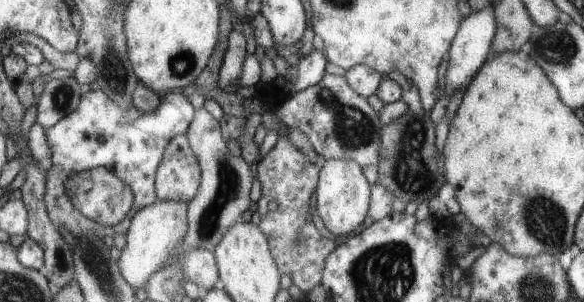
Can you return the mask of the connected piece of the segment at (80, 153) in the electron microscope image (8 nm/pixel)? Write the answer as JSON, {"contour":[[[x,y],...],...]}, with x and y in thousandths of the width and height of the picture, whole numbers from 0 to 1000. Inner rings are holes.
{"contour":[[[156,298],[142,315],[135,354],[104,397],[98,414],[79,430],[79,457],[89,493],[91,553],[80,566],[82,593],[79,606],[79,675],[82,679],[84,712],[96,738],[98,752],[108,745],[128,788],[137,788],[142,775],[158,765],[171,788],[180,778],[192,791],[200,775],[214,775],[226,752],[228,722],[245,692],[262,679],[271,662],[267,629],[269,563],[274,556],[276,533],[281,530],[281,507],[293,464],[305,447],[320,444],[325,414],[334,387],[334,354],[324,328],[320,301],[293,301],[279,315],[272,354],[260,371],[238,368],[229,351],[224,361],[211,361],[193,325],[185,318],[176,298]],[[159,556],[183,556],[190,563],[204,593],[219,606],[229,632],[229,675],[221,712],[195,748],[178,748],[147,715],[139,695],[130,689],[123,659],[116,649],[113,609],[125,583],[139,570],[156,566]]]}

